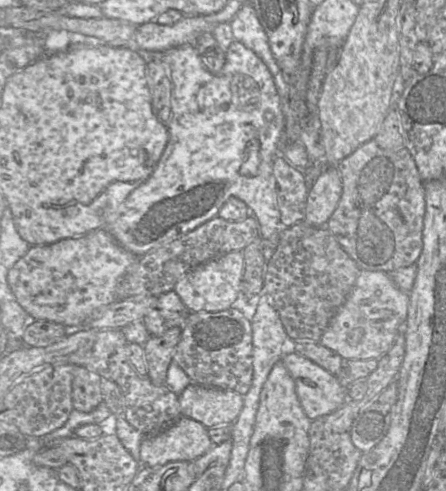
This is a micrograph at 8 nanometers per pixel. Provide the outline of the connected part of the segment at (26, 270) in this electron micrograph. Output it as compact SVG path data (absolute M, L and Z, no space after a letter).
M99 228L79 238L31 246L9 270L7 280L17 302L33 319L56 322L64 327L84 327L95 311L116 301L117 282L137 259L117 242L107 228Z

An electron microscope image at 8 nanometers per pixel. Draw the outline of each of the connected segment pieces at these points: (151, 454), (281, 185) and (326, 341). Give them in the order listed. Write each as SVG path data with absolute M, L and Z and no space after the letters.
M182 416L164 432L144 437L140 445L141 466L162 466L174 461L194 461L213 446L207 428Z
M281 155L273 161L281 228L304 221L308 185L302 170L293 167Z
M360 270L347 298L330 320L319 342L344 360L380 359L403 330L410 296L400 290L389 273Z

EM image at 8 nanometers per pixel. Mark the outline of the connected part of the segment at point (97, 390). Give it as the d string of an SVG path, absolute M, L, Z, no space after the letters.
M75 366L72 380L73 409L91 412L102 402L101 379L97 373Z

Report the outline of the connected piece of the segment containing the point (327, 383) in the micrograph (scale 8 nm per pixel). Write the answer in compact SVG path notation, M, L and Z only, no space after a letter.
M287 347L282 361L294 380L300 404L311 421L337 410L348 400L347 389L338 378L308 358Z

